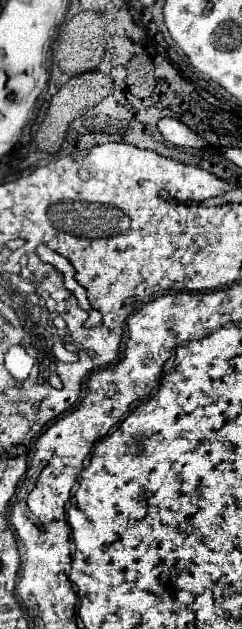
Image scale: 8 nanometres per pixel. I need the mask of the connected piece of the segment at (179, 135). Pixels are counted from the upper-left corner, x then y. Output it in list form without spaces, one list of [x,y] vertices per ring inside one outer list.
[[[161,118],[157,122],[157,128],[163,134],[163,138],[175,146],[203,148],[203,140],[195,132],[191,132],[183,122],[179,122],[175,118]]]

